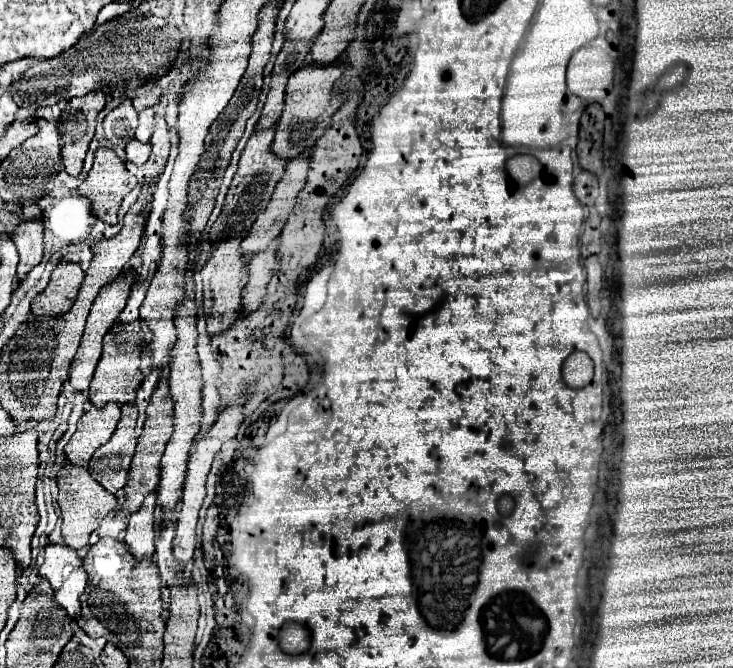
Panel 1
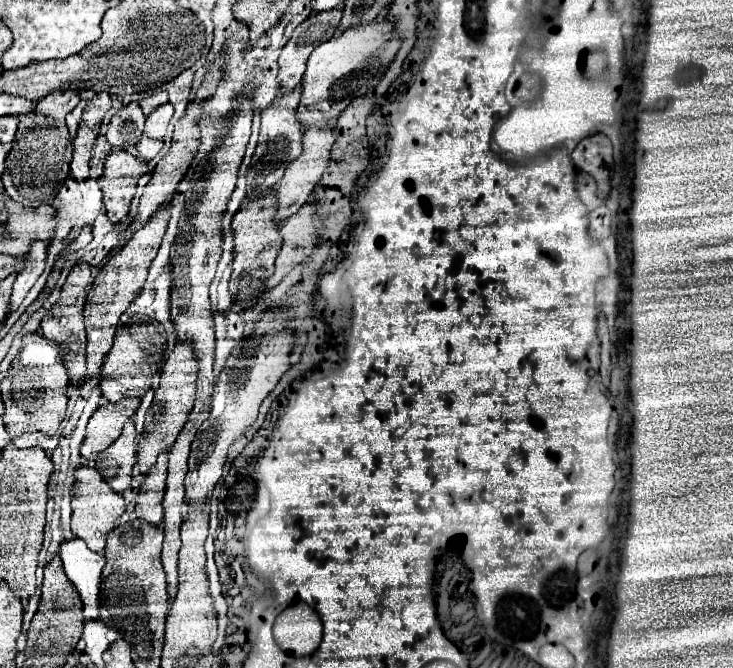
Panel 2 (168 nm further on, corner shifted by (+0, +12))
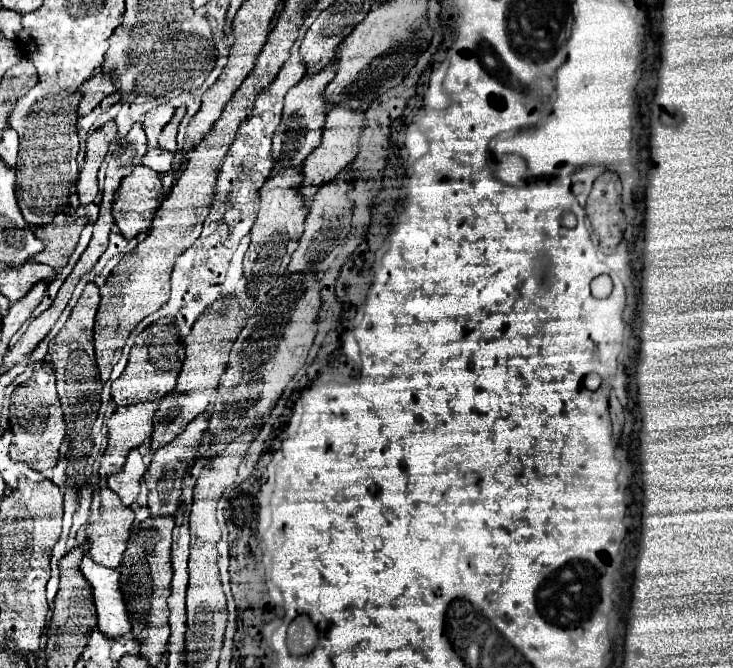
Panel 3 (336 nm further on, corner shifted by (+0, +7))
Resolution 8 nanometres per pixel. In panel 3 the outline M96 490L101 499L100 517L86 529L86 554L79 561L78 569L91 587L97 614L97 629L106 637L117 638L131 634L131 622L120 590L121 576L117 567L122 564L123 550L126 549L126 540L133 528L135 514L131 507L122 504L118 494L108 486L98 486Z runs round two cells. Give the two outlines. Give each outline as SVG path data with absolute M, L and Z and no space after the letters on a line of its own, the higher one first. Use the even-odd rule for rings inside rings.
M96 487L100 495L100 517L86 529L85 547L90 559L112 569L121 566L123 550L134 522L134 511L122 504L112 489Z
M87 553L79 561L78 569L91 587L97 629L109 638L131 634L131 622L120 590L118 569L96 563Z

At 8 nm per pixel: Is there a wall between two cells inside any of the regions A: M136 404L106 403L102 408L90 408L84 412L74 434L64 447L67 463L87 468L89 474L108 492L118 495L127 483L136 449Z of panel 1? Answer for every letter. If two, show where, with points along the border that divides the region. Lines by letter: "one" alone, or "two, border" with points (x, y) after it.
A: two, border (120, 405), (119, 419), (112, 435), (89, 458), (87, 467)

